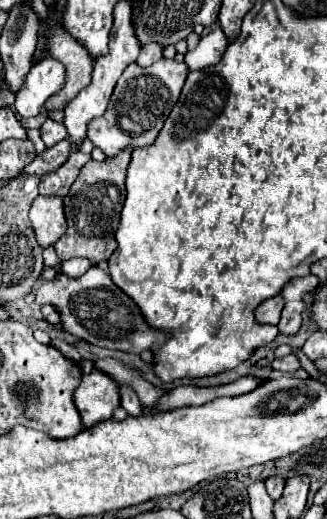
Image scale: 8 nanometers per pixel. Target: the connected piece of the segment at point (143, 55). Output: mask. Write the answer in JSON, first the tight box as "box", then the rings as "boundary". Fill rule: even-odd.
{"box":[136,44,162,68],"boundary":[[[148,44],[148,46],[144,46],[144,48],[140,50],[140,56],[138,56],[136,64],[138,64],[138,66],[142,66],[142,68],[146,68],[146,66],[154,64],[154,62],[156,62],[156,60],[160,60],[160,58],[162,58],[162,46]]]}

